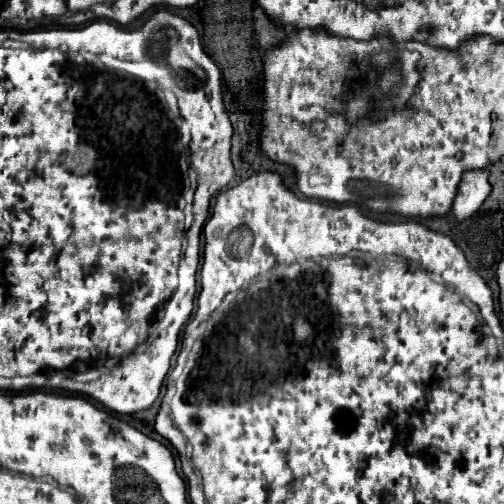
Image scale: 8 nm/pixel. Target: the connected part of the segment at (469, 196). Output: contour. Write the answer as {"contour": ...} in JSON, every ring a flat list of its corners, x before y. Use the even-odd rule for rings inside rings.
{"contour":[[484,168,482,172,466,172,466,176,462,176,462,184,458,186,458,194,452,206,456,220,466,220,476,214,490,190,492,186,488,182,488,168]]}

